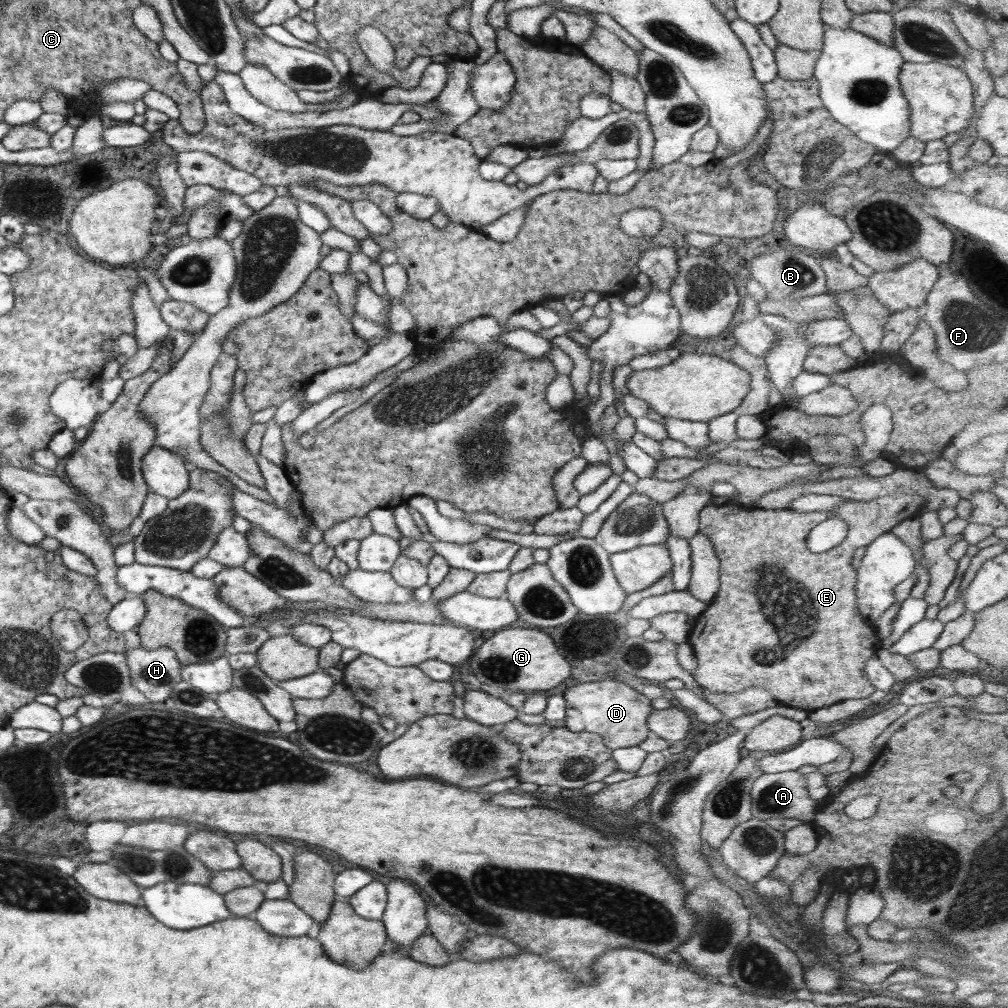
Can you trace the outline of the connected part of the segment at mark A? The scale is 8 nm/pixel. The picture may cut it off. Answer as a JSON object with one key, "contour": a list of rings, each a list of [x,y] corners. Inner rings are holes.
{"contour":[[[796,770],[776,772],[776,774],[762,774],[754,781],[750,791],[751,811],[754,818],[795,818],[803,823],[815,820],[819,811],[816,800],[812,800],[807,790],[807,780]]]}

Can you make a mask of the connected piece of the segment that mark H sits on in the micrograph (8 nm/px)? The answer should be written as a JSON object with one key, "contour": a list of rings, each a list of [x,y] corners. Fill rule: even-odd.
{"contour":[[[140,646],[136,649],[128,647],[124,654],[133,686],[150,702],[168,700],[172,688],[182,679],[182,664],[174,650],[167,646],[146,650]]]}

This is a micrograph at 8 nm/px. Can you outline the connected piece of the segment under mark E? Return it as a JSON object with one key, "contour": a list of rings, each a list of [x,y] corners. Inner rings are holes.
{"contour":[[[917,492],[892,493],[886,496],[879,496],[874,500],[860,503],[854,500],[843,500],[835,510],[823,510],[822,512],[796,512],[792,509],[784,510],[768,510],[765,508],[748,507],[738,503],[736,499],[728,500],[724,504],[706,505],[699,514],[699,532],[710,537],[718,562],[720,562],[719,581],[720,586],[716,598],[703,610],[694,621],[694,626],[689,631],[687,642],[694,649],[694,656],[697,660],[697,669],[692,672],[694,680],[710,692],[725,692],[725,694],[733,695],[751,686],[761,686],[770,691],[770,694],[777,700],[778,704],[799,708],[805,711],[814,711],[825,706],[836,704],[846,699],[866,698],[875,691],[874,686],[868,680],[865,673],[865,662],[877,654],[880,649],[881,639],[878,637],[876,628],[870,624],[861,614],[857,607],[856,583],[857,570],[852,567],[852,558],[854,550],[860,546],[868,546],[877,536],[890,532],[893,526],[906,519],[918,516],[920,507],[924,499]],[[832,517],[838,517],[844,520],[848,525],[847,537],[838,546],[827,550],[826,552],[813,553],[806,546],[806,537],[816,524],[824,522]]]}

